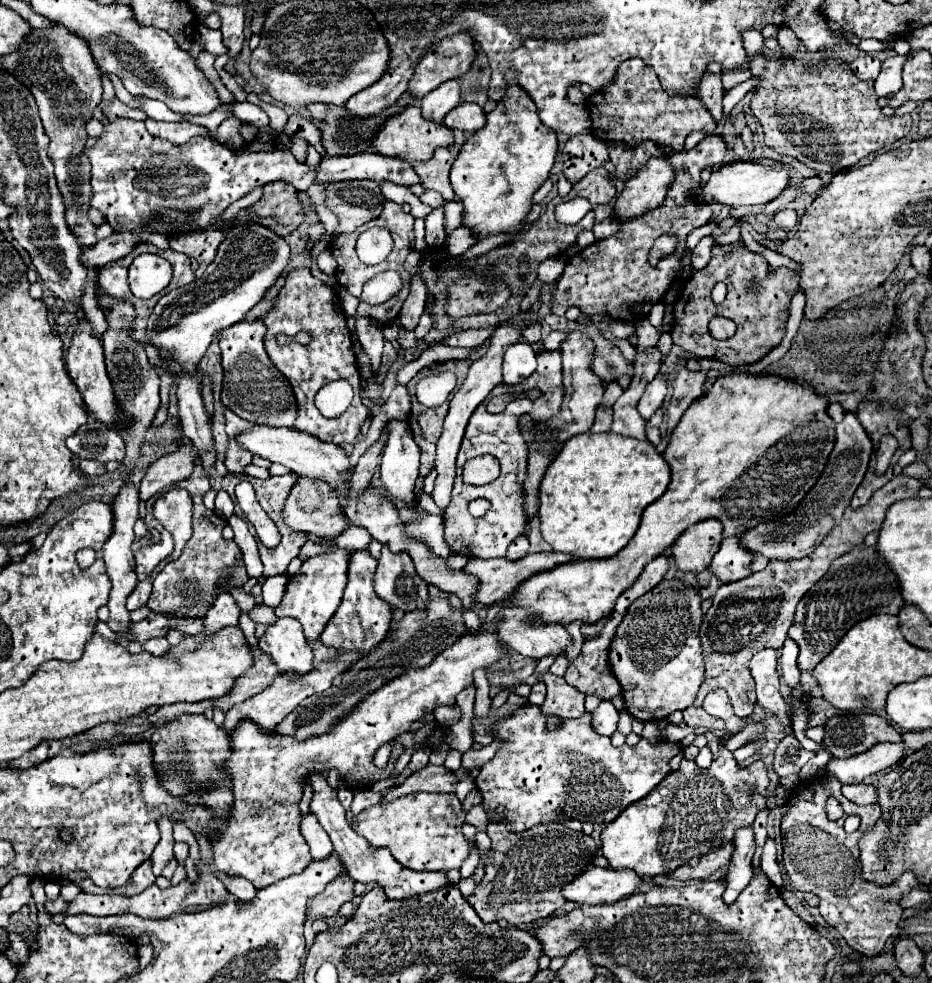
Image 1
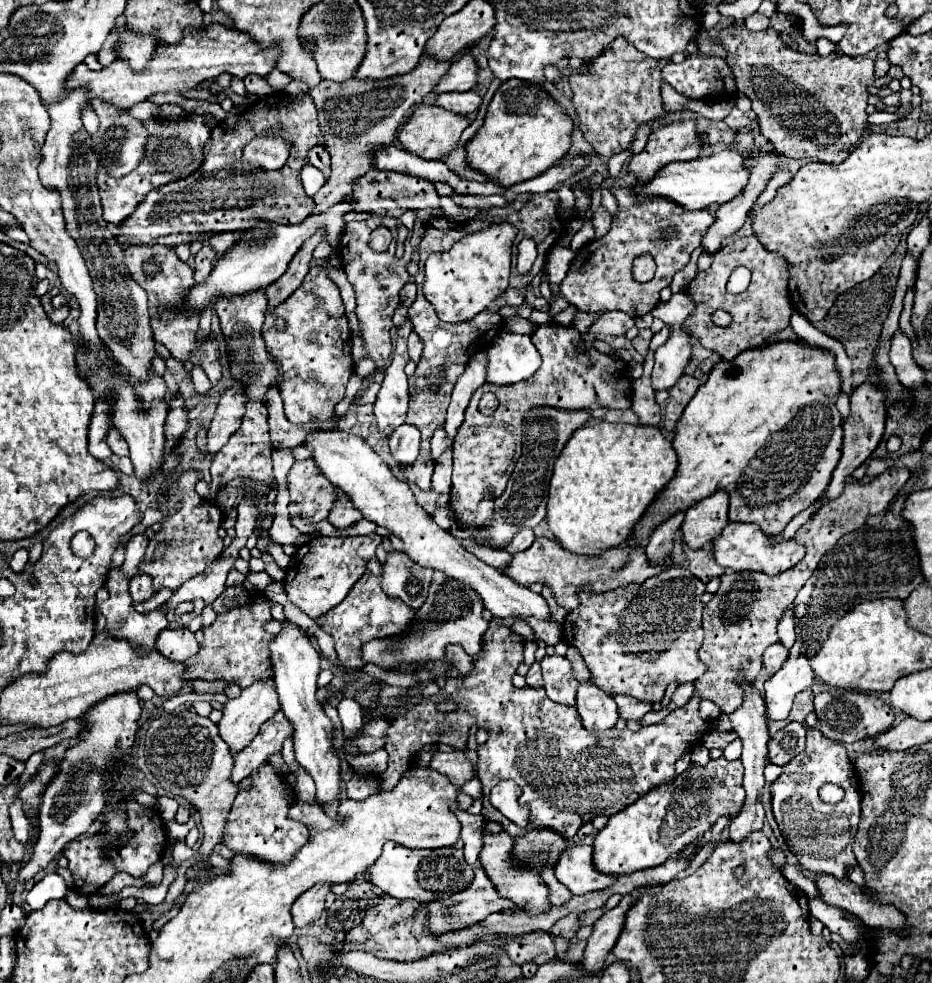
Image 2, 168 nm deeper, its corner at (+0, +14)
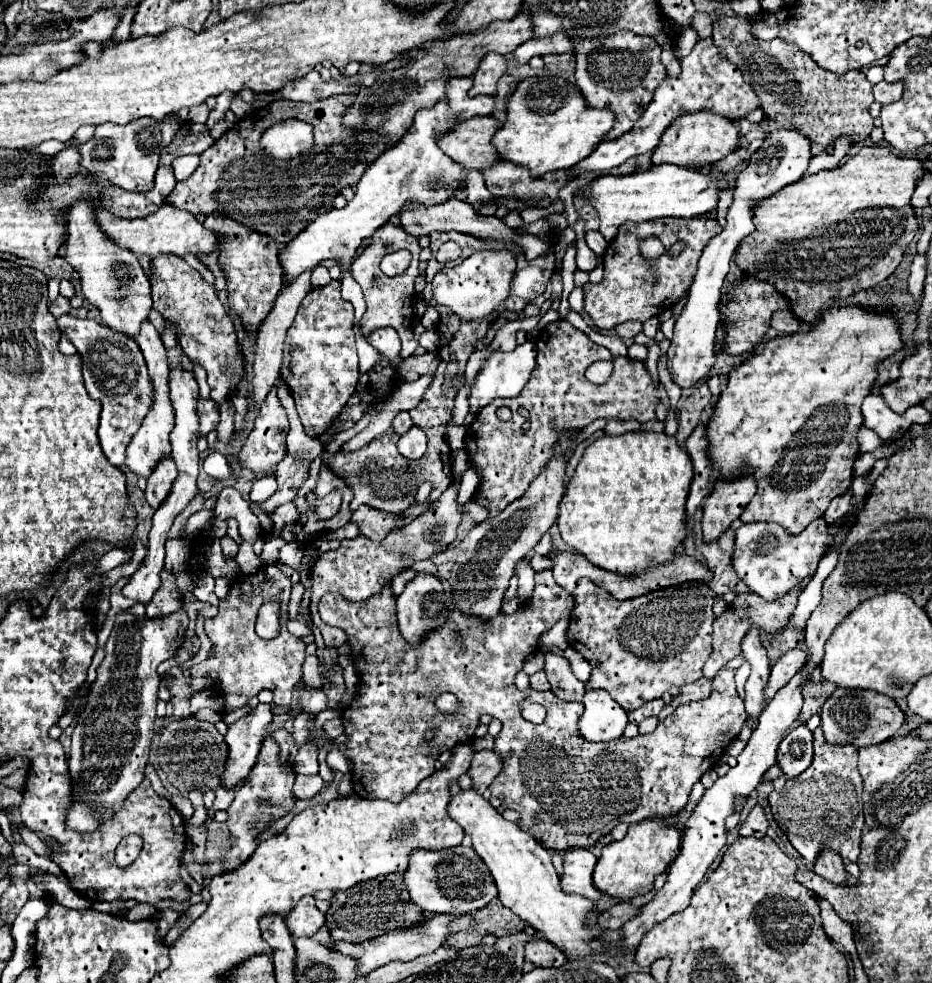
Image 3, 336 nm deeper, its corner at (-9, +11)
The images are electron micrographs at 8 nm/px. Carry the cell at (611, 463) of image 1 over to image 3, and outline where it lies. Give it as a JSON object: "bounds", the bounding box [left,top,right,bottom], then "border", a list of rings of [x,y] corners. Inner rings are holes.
{"bounds":[557,431,691,575],"border":[[[653,431],[603,435],[585,449],[575,473],[569,479],[557,517],[561,537],[569,547],[585,555],[601,569],[621,575],[643,573],[653,559],[657,559],[657,563],[669,561],[675,553],[675,547],[685,539],[685,501],[691,479],[691,459],[679,449],[675,437]]]}

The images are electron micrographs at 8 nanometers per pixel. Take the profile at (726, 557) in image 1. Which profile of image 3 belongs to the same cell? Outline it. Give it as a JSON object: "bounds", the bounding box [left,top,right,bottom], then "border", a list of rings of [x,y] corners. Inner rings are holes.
{"bounds":[733,519,829,601],"border":[[[825,519],[813,521],[799,535],[789,535],[777,523],[747,523],[735,531],[733,549],[733,569],[745,581],[745,585],[761,595],[765,601],[773,601],[787,593],[787,589],[797,587],[807,575],[813,575],[817,563],[821,561],[829,541],[827,541]]]}

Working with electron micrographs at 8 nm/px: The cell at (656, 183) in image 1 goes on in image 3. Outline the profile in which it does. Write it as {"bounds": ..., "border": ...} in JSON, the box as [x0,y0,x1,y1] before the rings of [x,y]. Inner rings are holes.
{"bounds":[651,111,739,167],"border":[[[695,111],[691,115],[681,115],[677,117],[663,133],[661,143],[651,155],[653,165],[663,165],[663,163],[673,163],[673,165],[689,165],[689,167],[705,167],[713,165],[715,161],[727,157],[735,147],[737,147],[737,137],[739,127],[721,115],[709,113],[709,111]]]}

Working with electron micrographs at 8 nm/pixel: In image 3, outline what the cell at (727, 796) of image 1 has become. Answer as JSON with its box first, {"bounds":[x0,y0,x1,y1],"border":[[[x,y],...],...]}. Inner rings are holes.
{"bounds":[593,817,683,901],"border":[[[653,817],[647,821],[639,821],[635,825],[629,825],[627,835],[621,841],[611,841],[603,847],[601,857],[595,865],[593,883],[603,893],[609,893],[611,897],[617,897],[619,901],[629,901],[635,895],[645,895],[651,891],[655,875],[663,873],[681,851],[683,831],[669,823],[669,817]]]}

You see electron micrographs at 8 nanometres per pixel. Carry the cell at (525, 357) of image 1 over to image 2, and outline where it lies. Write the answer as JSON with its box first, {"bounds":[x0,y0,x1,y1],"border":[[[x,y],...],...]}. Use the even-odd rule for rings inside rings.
{"bounds":[486,332,542,386],"border":[[[500,332],[486,348],[486,354],[486,382],[496,386],[510,386],[530,378],[542,362],[530,336],[510,332]]]}

